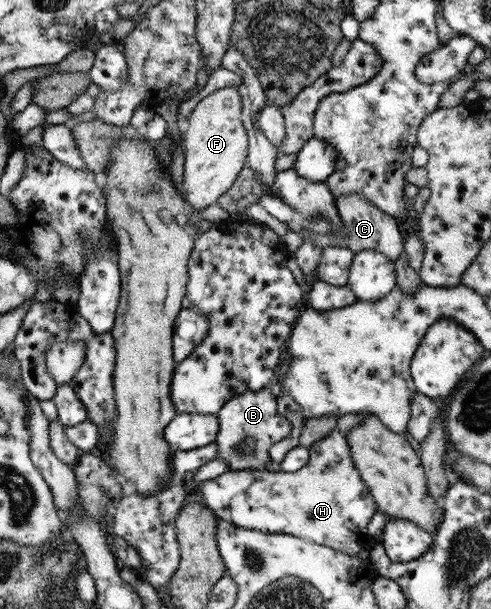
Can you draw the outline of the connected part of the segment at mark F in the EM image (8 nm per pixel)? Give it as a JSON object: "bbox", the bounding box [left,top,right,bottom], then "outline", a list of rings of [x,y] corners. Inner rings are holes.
{"bbox":[176,83,248,213],"outline":[[[229,83],[223,89],[205,96],[187,118],[181,146],[184,152],[183,181],[176,190],[189,207],[197,213],[215,203],[235,183],[245,168],[248,137],[241,120],[242,101],[235,87]]]}

